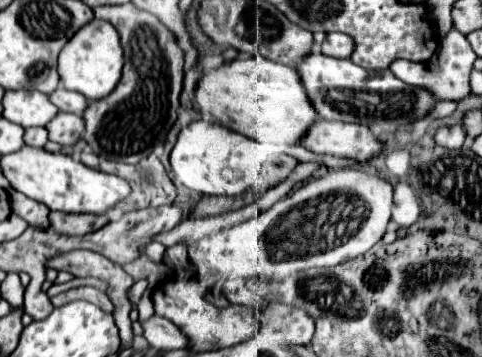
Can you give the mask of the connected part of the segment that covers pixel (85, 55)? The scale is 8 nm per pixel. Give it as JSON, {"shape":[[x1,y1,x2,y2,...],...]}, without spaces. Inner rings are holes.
{"shape":[[93,18,89,26,81,26,81,30,75,32,75,38,71,38,67,46,63,46,57,66,61,86,67,90,81,92,89,100,99,100,111,94,111,90,115,90,121,78,121,68,123,68,123,48,119,44,119,34,109,22,99,18]]}

